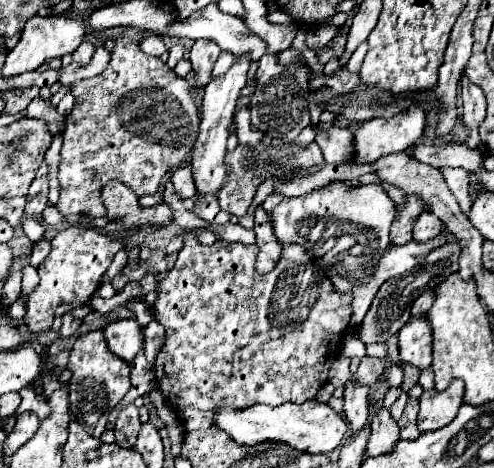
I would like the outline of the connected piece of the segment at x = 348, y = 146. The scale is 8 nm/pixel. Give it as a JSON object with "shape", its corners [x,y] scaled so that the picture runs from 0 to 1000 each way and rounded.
{"shape":[[[668,271],[660,280],[644,280],[640,306],[652,318],[660,348],[721,348],[713,331],[713,280],[696,271]]]}

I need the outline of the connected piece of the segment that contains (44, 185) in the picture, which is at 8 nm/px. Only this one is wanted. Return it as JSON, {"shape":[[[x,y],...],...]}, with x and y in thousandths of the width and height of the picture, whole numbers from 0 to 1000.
{"shape":[[[85,348],[69,387],[65,387],[65,395],[59,400],[57,421],[53,421],[55,438],[51,440],[55,462],[81,462],[97,434],[99,365],[101,357],[93,348]]]}

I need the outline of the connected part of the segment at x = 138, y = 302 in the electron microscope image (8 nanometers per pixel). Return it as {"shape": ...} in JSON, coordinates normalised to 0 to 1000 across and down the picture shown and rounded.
{"shape":[[[267,635],[267,639],[259,639],[255,656],[271,665],[271,673],[275,673],[275,682],[283,686],[283,694],[287,694],[287,699],[296,699],[296,694],[300,694],[300,686],[308,682],[300,647],[296,647],[291,639],[283,639],[283,635]]]}

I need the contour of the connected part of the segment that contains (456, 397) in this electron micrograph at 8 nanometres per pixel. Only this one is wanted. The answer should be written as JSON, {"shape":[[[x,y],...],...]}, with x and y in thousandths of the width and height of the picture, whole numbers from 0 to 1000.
{"shape":[[[919,810],[907,831],[899,835],[858,835],[850,848],[850,878],[846,878],[846,917],[879,921],[899,912],[907,900],[915,900],[927,882],[927,870],[935,865],[939,844],[939,814]]]}

